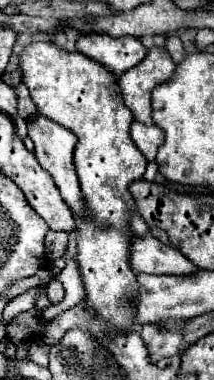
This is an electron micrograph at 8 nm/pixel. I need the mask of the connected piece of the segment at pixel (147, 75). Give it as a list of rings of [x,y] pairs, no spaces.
[[[152,47],[146,55],[146,59],[138,65],[134,65],[130,71],[124,71],[118,77],[118,85],[124,95],[126,107],[132,111],[134,119],[152,125],[152,107],[150,107],[150,95],[152,89],[170,81],[174,75],[176,63],[168,55],[166,49]]]

